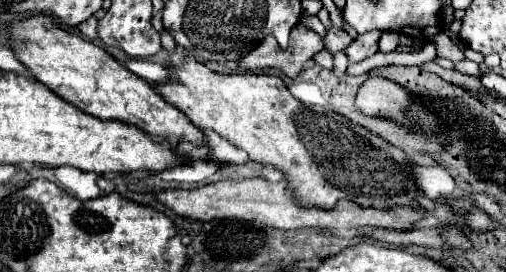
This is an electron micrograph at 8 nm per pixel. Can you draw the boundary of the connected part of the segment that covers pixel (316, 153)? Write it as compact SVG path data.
M187 57L183 65L171 67L171 81L169 81L167 85L159 85L159 91L161 91L161 95L163 95L171 105L175 105L177 109L181 109L181 111L191 119L191 123L193 123L195 127L199 127L199 129L211 129L211 131L219 133L223 139L227 139L227 141L233 143L235 147L243 149L243 151L249 155L249 159L251 159L253 163L271 165L271 167L275 167L277 171L281 171L283 177L285 177L287 189L291 191L293 199L295 199L299 205L305 205L305 207L319 207L319 209L333 209L339 199L349 199L349 201L355 201L355 203L361 205L361 207L375 207L375 209L393 209L393 207L401 207L401 205L409 205L409 207L421 209L421 205L419 205L421 191L419 191L419 187L417 187L417 183L415 183L415 175L413 175L413 171L411 171L413 159L409 159L409 155L407 155L403 149L393 147L389 141L385 141L385 139L379 137L377 133L373 133L373 131L369 131L369 129L365 129L365 127L353 123L351 119L343 117L343 115L331 113L329 109L323 109L323 107L317 107L317 105L305 105L305 103L297 101L297 99L289 93L287 85L281 81L281 77L275 77L275 75L255 75L255 73L219 75L219 73L213 73L211 69L207 69L203 63L195 61L193 57Z

